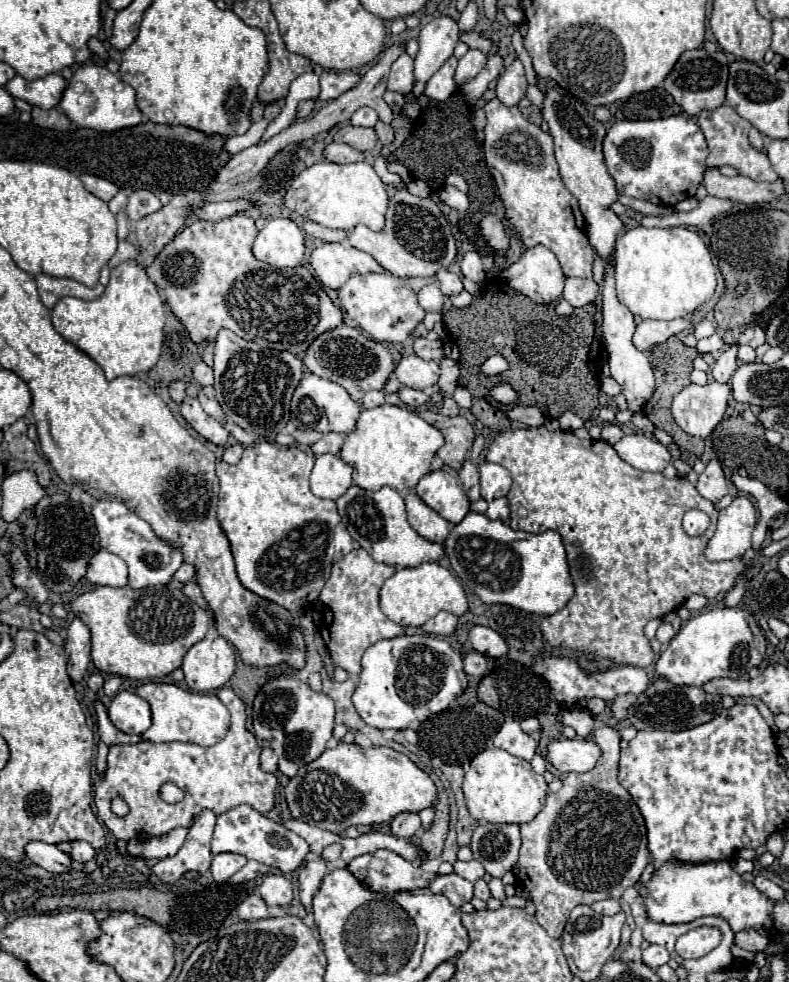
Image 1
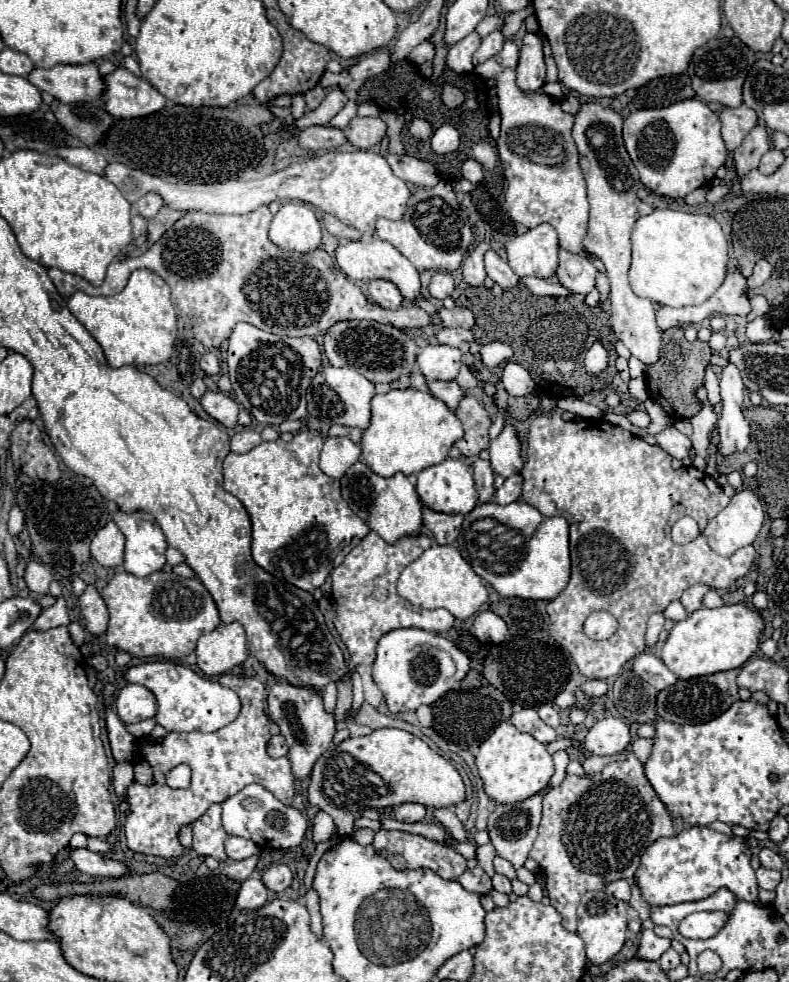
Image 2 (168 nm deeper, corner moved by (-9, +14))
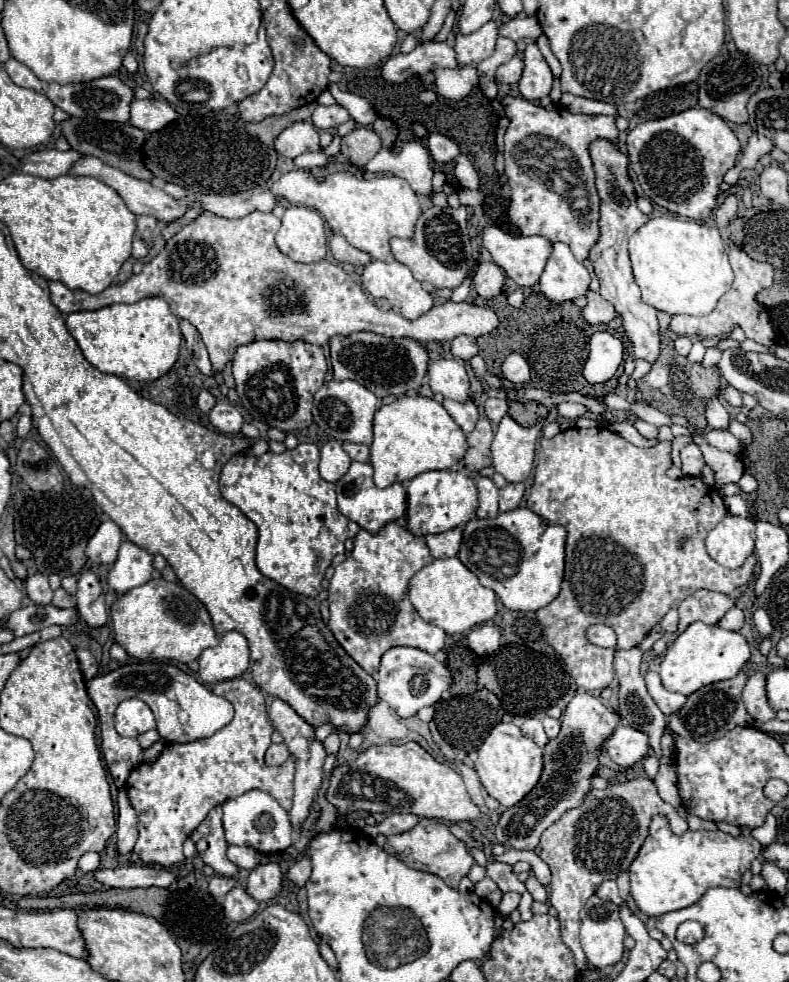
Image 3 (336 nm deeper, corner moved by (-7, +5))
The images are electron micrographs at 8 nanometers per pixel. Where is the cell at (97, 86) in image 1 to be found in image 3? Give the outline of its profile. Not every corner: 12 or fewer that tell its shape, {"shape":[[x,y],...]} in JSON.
{"shape":[[161,98],[135,100],[131,124],[157,132],[179,112]]}

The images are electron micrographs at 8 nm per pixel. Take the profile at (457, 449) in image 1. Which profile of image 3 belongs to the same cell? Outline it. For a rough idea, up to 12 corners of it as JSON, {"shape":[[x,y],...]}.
{"shape":[[481,416],[467,434],[469,470],[491,466],[491,422]]}

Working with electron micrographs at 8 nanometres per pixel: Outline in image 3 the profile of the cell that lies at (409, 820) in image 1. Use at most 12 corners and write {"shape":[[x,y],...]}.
{"shape":[[391,814],[379,824],[365,826],[371,838],[411,830],[415,814]]}

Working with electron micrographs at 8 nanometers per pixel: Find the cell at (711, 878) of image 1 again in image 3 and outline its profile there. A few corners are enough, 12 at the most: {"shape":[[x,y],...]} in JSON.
{"shape":[[651,818],[629,866],[645,916],[737,888],[763,846],[753,836]]}

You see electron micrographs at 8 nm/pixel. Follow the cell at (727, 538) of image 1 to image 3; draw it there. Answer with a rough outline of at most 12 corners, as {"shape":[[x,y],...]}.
{"shape":[[727,516],[707,536],[709,556],[739,568],[755,550],[755,522]]}

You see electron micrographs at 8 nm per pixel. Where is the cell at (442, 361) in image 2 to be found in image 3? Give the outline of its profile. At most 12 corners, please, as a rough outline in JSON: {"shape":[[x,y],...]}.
{"shape":[[463,360],[429,364],[429,386],[455,402],[469,400]]}

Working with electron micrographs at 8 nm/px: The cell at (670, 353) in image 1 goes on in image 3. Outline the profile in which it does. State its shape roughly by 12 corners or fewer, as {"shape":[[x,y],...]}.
{"shape":[[673,340],[649,374],[641,398],[667,416],[707,428],[705,406],[721,392],[719,368],[679,356]]}

